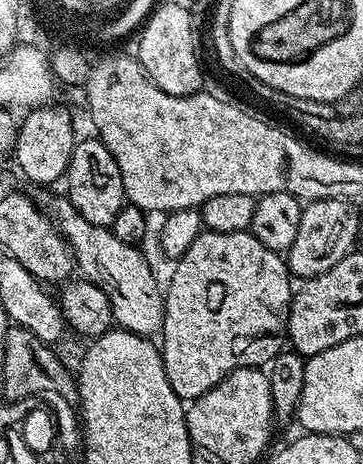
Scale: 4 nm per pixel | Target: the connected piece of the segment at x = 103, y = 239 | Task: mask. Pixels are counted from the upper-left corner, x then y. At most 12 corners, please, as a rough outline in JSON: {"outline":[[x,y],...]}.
{"outline":[[67,197],[46,215],[96,283],[113,324],[164,329],[161,284],[141,248],[94,225]]}

